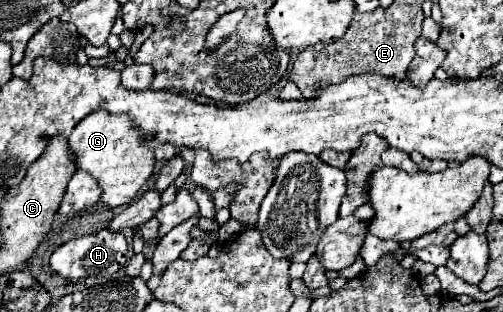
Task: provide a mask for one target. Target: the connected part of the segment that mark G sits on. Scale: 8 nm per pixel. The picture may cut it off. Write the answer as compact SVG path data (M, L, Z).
M97 110L73 128L69 146L73 148L79 170L85 170L99 180L99 186L103 188L101 202L117 208L131 204L141 186L153 174L155 150L149 146L151 140L153 134L141 132L127 114L109 114L107 110Z

